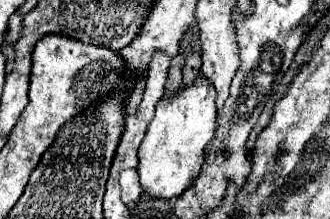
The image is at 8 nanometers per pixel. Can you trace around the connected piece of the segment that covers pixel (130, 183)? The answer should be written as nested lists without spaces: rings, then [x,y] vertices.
[[[128,169],[128,171],[122,171],[120,175],[120,187],[122,187],[122,203],[134,203],[138,199],[138,195],[142,193],[142,187],[136,179],[136,171]]]

